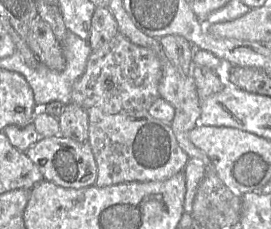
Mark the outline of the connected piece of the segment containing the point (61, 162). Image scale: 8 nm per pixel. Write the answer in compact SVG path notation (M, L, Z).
M61 134L41 137L25 151L49 182L65 188L83 188L92 186L97 179L98 168L94 154L88 142L78 142Z

